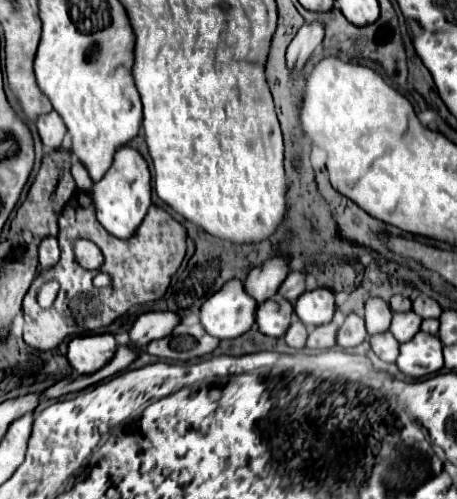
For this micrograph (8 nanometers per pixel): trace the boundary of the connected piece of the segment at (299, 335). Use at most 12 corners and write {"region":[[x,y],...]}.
{"region":[[293,320],[285,332],[285,342],[291,348],[303,348],[307,326]]}

